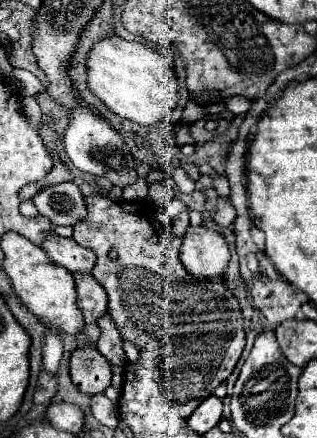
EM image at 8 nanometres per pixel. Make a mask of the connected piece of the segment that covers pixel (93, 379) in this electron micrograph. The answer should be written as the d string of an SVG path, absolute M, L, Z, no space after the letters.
M75 348L71 354L71 380L83 394L101 394L111 384L111 364L97 348Z

